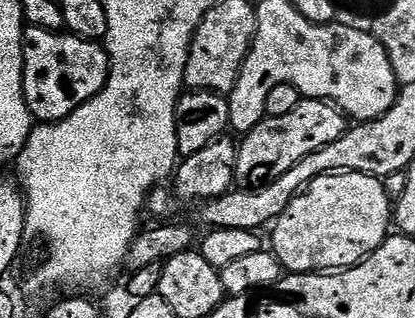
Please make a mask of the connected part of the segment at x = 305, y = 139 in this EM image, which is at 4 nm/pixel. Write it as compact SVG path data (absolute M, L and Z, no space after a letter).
M302 98L301 104L283 117L266 117L255 129L244 132L237 148L237 174L235 183L238 188L252 189L266 187L271 181L283 177L303 157L339 141L347 129L347 116L344 111L328 99Z

